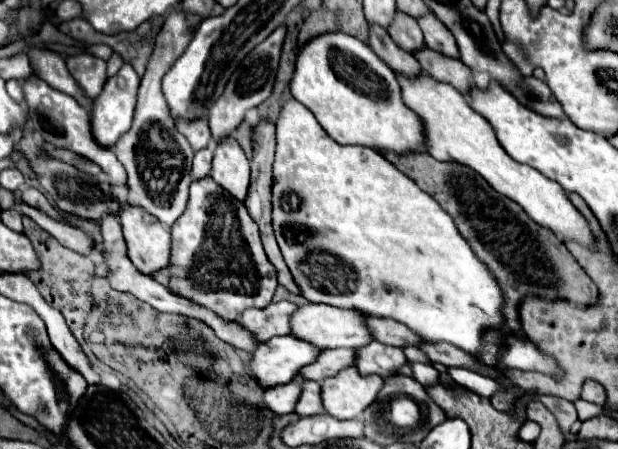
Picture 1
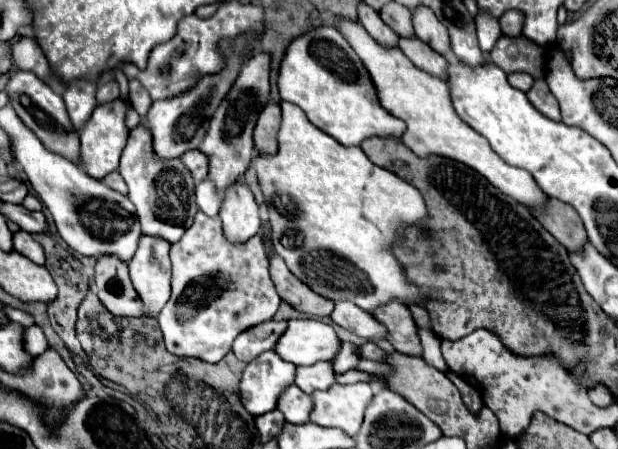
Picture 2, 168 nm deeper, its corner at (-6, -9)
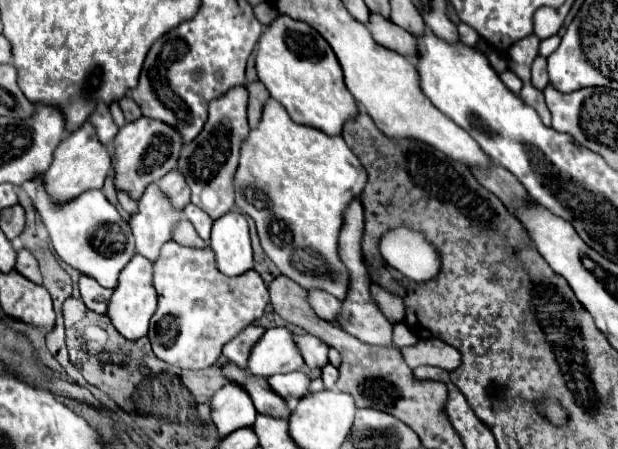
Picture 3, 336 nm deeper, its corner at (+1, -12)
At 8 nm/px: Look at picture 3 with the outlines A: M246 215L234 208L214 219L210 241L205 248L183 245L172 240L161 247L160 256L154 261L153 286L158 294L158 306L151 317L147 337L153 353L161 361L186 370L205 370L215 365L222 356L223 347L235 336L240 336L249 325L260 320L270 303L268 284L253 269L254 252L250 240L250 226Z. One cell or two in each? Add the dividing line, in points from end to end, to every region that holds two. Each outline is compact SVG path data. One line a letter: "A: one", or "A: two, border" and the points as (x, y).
A: two, border (206, 244), (212, 250), (216, 266), (222, 273), (238, 275), (242, 271), (252, 269)

